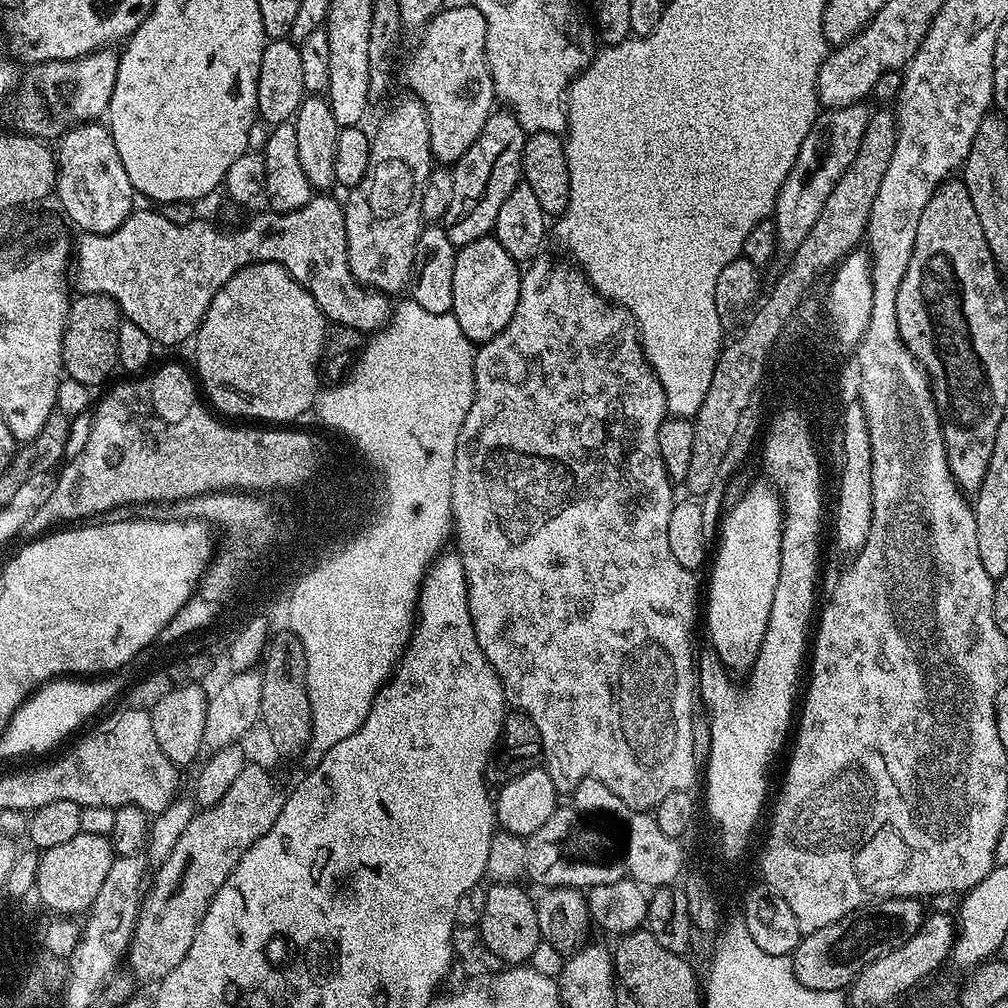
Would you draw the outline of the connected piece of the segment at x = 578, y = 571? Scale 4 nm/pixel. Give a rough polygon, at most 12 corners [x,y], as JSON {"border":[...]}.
{"border":[[537,258],[454,454],[557,793],[696,780],[697,573],[631,312]]}

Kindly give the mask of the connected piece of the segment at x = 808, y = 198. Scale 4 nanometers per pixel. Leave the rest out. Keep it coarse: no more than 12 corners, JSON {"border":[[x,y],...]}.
{"border":[[859,103],[812,125],[776,196],[781,253],[795,252],[854,162]]}

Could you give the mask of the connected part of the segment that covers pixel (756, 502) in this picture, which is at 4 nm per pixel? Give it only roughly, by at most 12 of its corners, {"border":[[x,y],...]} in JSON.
{"border":[[749,483],[719,525],[708,636],[747,673],[778,590],[784,501]]}

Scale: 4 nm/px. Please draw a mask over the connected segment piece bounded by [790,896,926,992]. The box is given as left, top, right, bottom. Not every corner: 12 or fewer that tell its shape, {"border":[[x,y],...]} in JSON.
{"border":[[914,896],[880,900],[807,933],[792,973],[847,989],[918,934]]}

